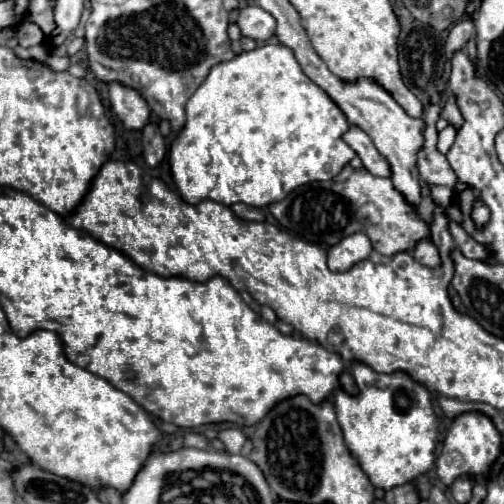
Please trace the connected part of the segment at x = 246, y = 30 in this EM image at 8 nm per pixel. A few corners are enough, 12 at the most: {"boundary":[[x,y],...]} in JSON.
{"boundary":[[258,5],[240,9],[244,37],[268,41],[276,19]]}

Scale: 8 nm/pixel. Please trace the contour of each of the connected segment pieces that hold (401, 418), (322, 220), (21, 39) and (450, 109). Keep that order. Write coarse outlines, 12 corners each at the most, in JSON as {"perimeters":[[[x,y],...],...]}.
{"perimeters":[[[354,361],[336,389],[346,445],[372,485],[436,461],[428,389]],[[346,165],[268,209],[322,249],[366,233],[412,253],[430,225],[390,179]],[[30,21],[18,27],[18,43],[32,47],[44,43],[46,35]],[[448,97],[442,117],[454,129],[462,127],[462,117],[456,97]]]}

